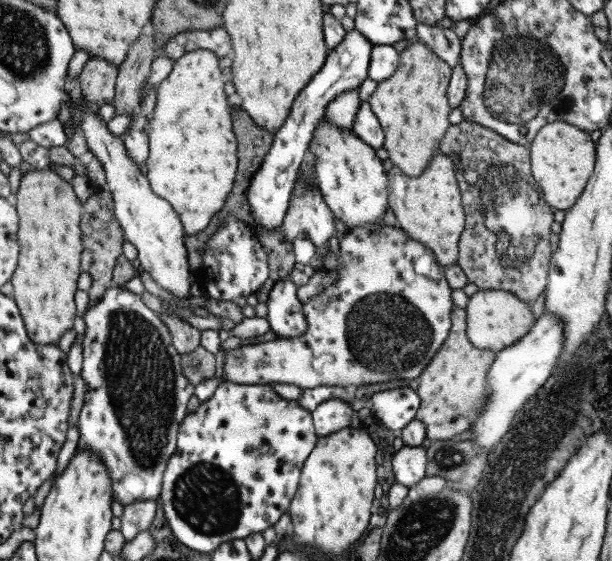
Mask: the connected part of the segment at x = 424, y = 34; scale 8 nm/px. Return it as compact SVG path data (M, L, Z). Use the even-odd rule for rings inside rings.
M418 23L416 29L416 40L423 42L449 66L454 67L460 64L461 40L453 28Z

